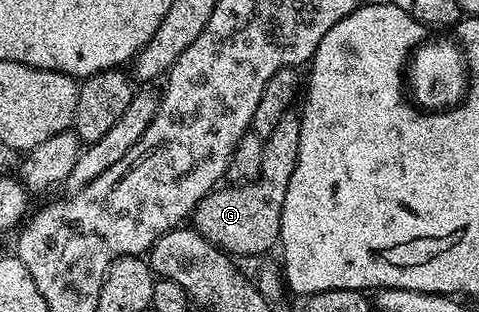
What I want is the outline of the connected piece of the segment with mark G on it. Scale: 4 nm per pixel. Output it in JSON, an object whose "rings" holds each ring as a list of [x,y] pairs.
{"rings":[[[290,112],[283,116],[283,120],[279,120],[279,124],[275,124],[275,132],[271,132],[269,138],[264,139],[265,147],[263,148],[263,168],[261,169],[261,175],[257,177],[254,182],[242,182],[240,184],[226,185],[226,190],[222,188],[214,189],[212,194],[209,194],[194,208],[191,215],[192,229],[199,231],[207,241],[213,246],[218,246],[220,250],[224,250],[226,254],[230,256],[238,256],[237,254],[265,254],[269,249],[278,245],[281,237],[281,213],[283,212],[283,200],[287,196],[287,184],[291,184],[291,172],[295,172],[295,164],[299,160],[299,136],[301,135],[301,120],[296,113]]]}

